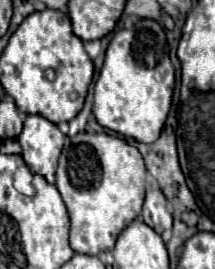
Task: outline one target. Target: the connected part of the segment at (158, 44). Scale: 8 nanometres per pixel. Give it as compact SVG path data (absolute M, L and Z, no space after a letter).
M138 19L134 27L122 27L108 43L104 65L94 83L96 121L122 137L154 143L160 137L170 111L174 91L174 67L168 55L164 27L154 19Z

